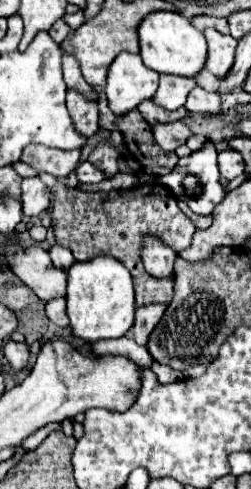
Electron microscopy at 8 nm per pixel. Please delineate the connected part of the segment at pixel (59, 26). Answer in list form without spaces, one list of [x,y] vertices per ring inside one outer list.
[[[59,19],[59,21],[55,21],[55,25],[49,29],[49,35],[51,35],[51,39],[57,43],[57,45],[61,45],[61,41],[69,35],[69,27],[65,25],[65,21],[63,19]]]

